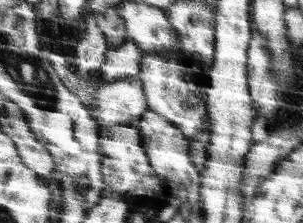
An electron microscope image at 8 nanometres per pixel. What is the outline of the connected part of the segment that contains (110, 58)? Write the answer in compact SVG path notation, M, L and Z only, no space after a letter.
M126 38L122 46L112 47L105 52L105 63L101 66L100 75L104 82L132 79L141 74L141 63L144 51Z

